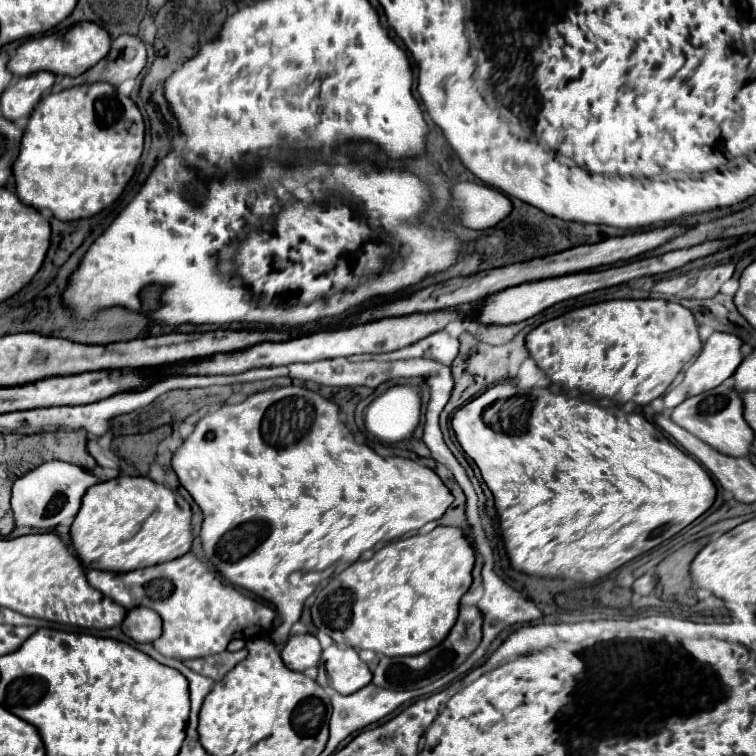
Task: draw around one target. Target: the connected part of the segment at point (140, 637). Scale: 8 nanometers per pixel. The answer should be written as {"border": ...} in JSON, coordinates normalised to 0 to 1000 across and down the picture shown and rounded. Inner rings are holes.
{"border":[[[180,803],[169,808],[161,835],[183,851],[198,851],[214,840],[214,819],[196,803]]]}

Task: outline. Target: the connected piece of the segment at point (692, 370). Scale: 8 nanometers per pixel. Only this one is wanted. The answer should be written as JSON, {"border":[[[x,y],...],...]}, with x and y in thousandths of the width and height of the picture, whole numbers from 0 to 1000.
{"border":[[[942,440],[937,446],[937,451],[931,454],[923,475],[907,488],[905,493],[905,504],[886,515],[881,522],[878,522],[878,538],[884,544],[889,544],[894,536],[899,536],[905,528],[910,525],[918,525],[918,522],[926,522],[931,517],[939,517],[944,515],[947,509],[952,509],[955,504],[960,504],[976,485],[976,480],[984,475],[981,467],[979,467],[979,459],[981,459],[981,451],[974,446],[974,443],[966,443],[966,440]]]}

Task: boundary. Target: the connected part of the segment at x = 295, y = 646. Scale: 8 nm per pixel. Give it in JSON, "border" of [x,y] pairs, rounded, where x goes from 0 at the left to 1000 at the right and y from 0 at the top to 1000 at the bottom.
{"border":[[[410,837],[384,840],[376,858],[370,861],[370,866],[384,885],[402,888],[407,882],[421,880],[423,866],[426,866],[426,856],[423,856],[423,848]]]}

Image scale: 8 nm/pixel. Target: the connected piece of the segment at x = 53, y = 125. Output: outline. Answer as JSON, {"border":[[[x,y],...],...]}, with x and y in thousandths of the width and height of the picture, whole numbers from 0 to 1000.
{"border":[[[143,110],[95,115],[90,120],[63,126],[48,139],[48,147],[40,152],[40,163],[26,189],[24,210],[16,221],[21,258],[29,271],[37,271],[48,279],[63,276],[79,292],[124,287],[159,261],[167,242],[177,231],[180,213],[188,205],[188,194],[190,157],[185,152],[185,144],[172,131],[159,134],[153,118],[143,115]]]}

